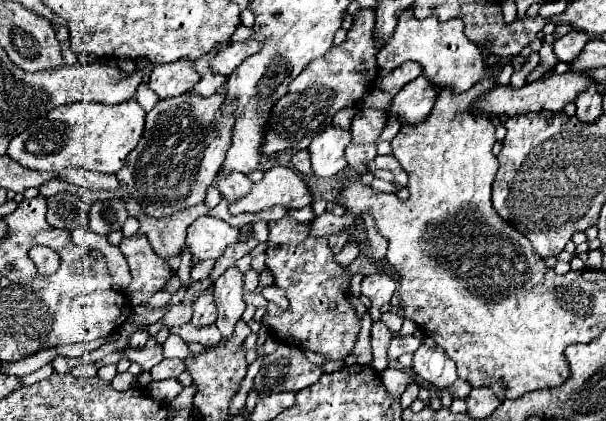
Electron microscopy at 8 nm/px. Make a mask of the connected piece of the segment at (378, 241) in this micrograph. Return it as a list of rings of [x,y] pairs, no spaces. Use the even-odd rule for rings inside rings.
[[[364,216],[364,221],[367,227],[372,257],[375,260],[381,260],[386,255],[388,241],[377,231],[377,229],[375,228],[374,220],[371,216]]]

